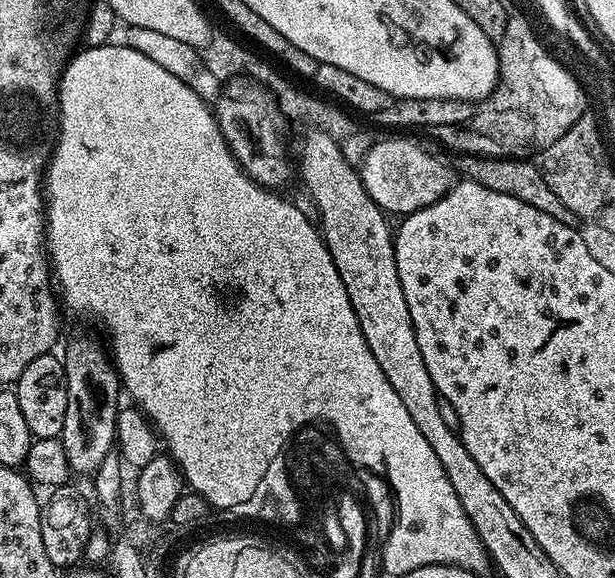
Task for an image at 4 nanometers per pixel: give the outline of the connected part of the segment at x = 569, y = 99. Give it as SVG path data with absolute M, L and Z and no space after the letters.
M512 17L511 22L507 52L513 60L514 58L524 58L518 77L505 75L501 78L491 96L485 97L483 101L479 102L473 108L470 119L466 119L461 125L443 125L442 127L434 127L430 131L431 136L437 137L446 148L453 149L453 154L469 157L528 159L533 155L540 154L546 147L550 147L550 143L562 139L562 135L566 135L566 131L570 131L570 127L574 127L574 123L578 123L578 119L585 116L585 89L574 89L568 83L566 75L562 75L559 66L553 65L552 61L544 57L544 53L540 52L540 47L532 39L532 34L526 31L526 26L520 21L520 17Z

